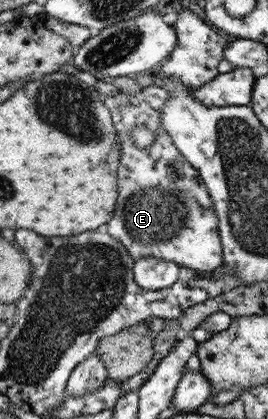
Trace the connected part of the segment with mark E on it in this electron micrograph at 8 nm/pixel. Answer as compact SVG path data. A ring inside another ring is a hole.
M120 92L116 96L106 97L103 100L112 113L117 136L122 144L119 166L121 196L117 198L117 212L113 214L113 220L107 224L109 236L120 241L135 261L140 258L155 257L171 260L182 268L207 275L216 271L224 264L224 253L223 242L220 240L219 220L213 208L211 194L197 168L185 158L176 147L171 134L162 127L160 111L147 104L139 95ZM140 124L154 130L155 135L155 140L144 149L138 147L132 139L134 126L140 126Z

